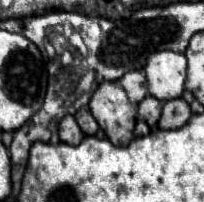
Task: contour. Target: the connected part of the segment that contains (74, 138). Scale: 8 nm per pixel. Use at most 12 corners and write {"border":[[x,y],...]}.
{"border":[[67,114],[59,122],[59,138],[65,144],[83,140],[75,118]]}

